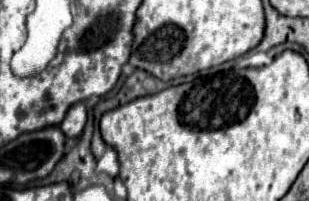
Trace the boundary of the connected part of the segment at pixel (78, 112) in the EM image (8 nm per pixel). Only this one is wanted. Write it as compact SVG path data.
M76 103L72 105L72 109L68 109L64 121L60 123L60 129L66 137L80 137L84 125L86 125L86 107L84 103Z

